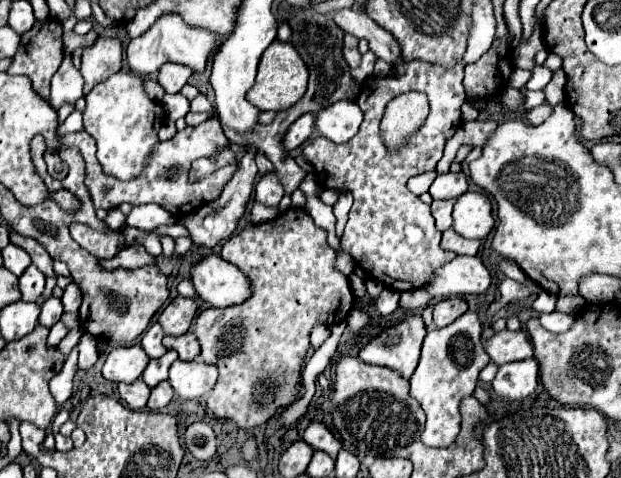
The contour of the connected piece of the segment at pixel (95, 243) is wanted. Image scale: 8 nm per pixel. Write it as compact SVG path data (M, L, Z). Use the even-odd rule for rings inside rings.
M73 223L69 225L69 233L81 249L85 249L97 259L111 259L127 247L123 231L97 231L87 225Z

